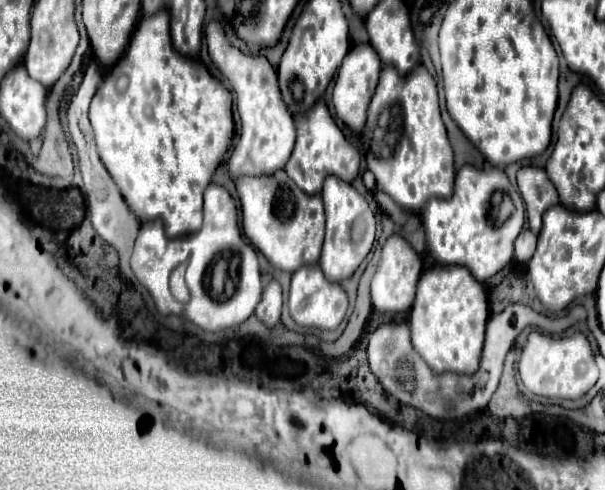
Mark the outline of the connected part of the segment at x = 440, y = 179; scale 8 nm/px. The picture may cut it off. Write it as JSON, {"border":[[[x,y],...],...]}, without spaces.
{"border":[[[391,65],[383,67],[379,85],[375,89],[375,97],[371,99],[367,111],[367,125],[363,129],[363,149],[367,167],[377,179],[377,189],[385,191],[397,205],[409,211],[419,211],[427,199],[431,197],[451,197],[453,193],[453,149],[447,137],[447,129],[441,119],[439,101],[437,101],[437,83],[425,69],[425,65],[417,65],[407,77],[395,73]]]}

